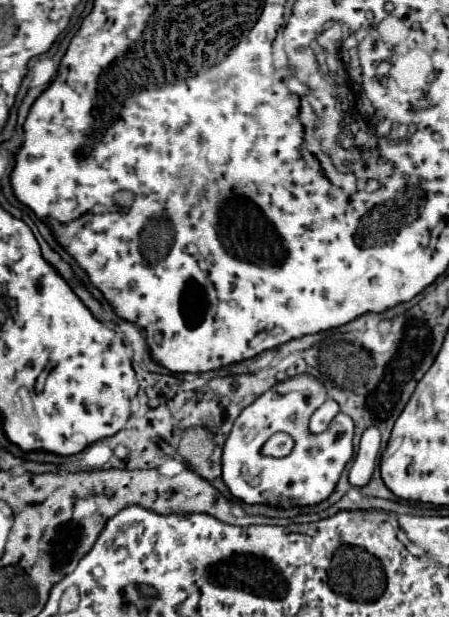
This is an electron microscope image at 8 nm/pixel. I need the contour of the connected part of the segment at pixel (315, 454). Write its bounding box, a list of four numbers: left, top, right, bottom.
[221,374,349,508]

